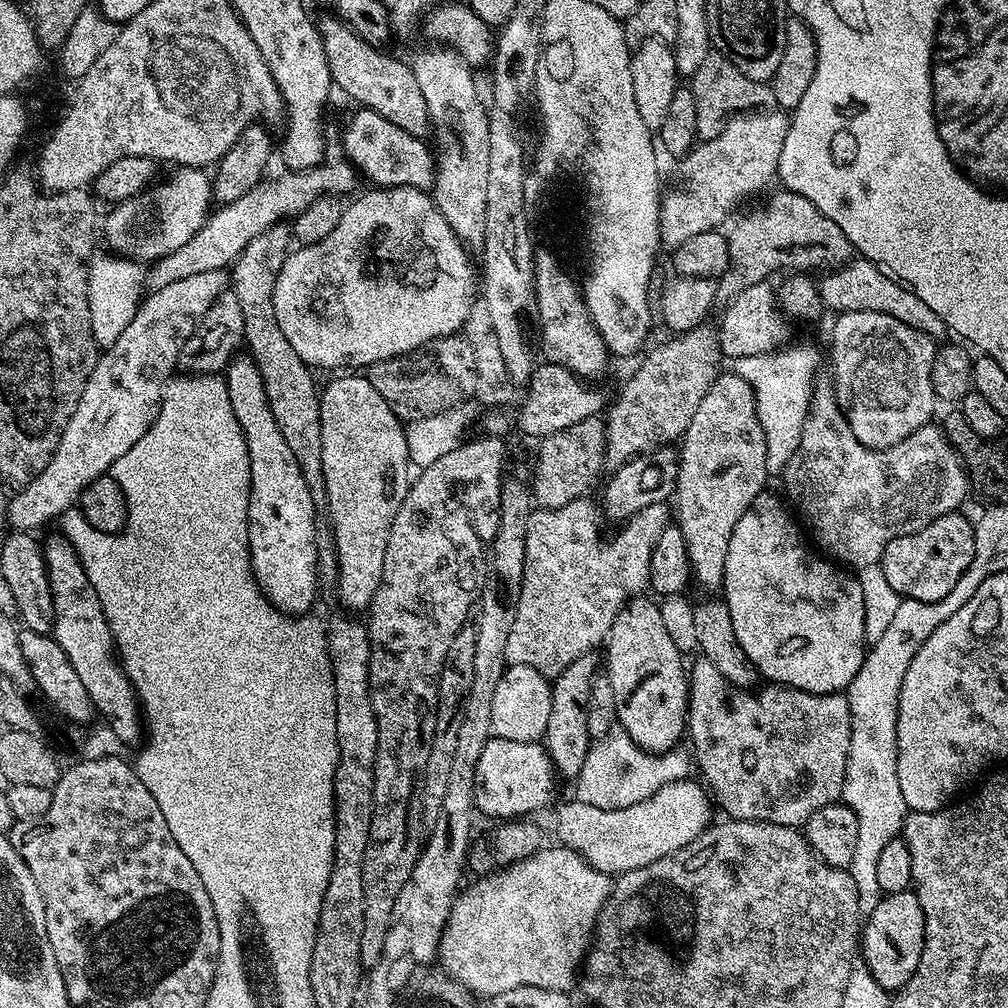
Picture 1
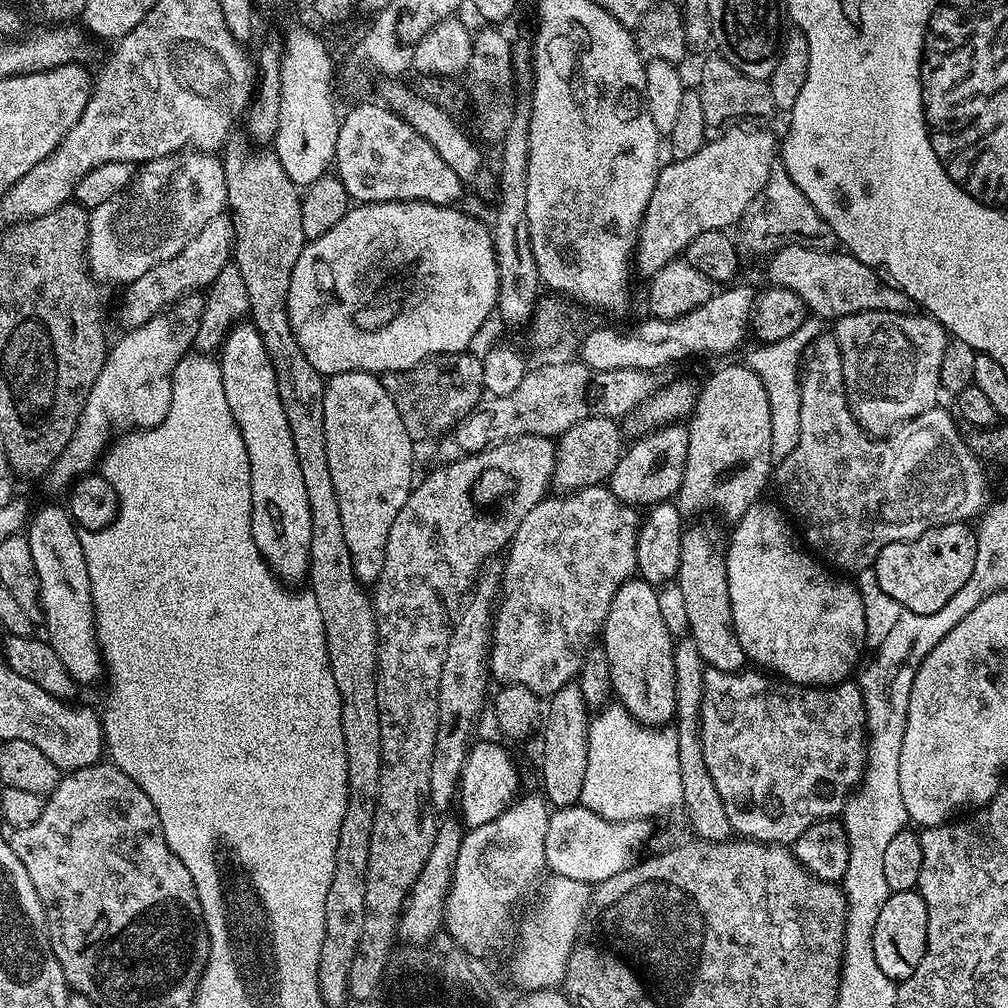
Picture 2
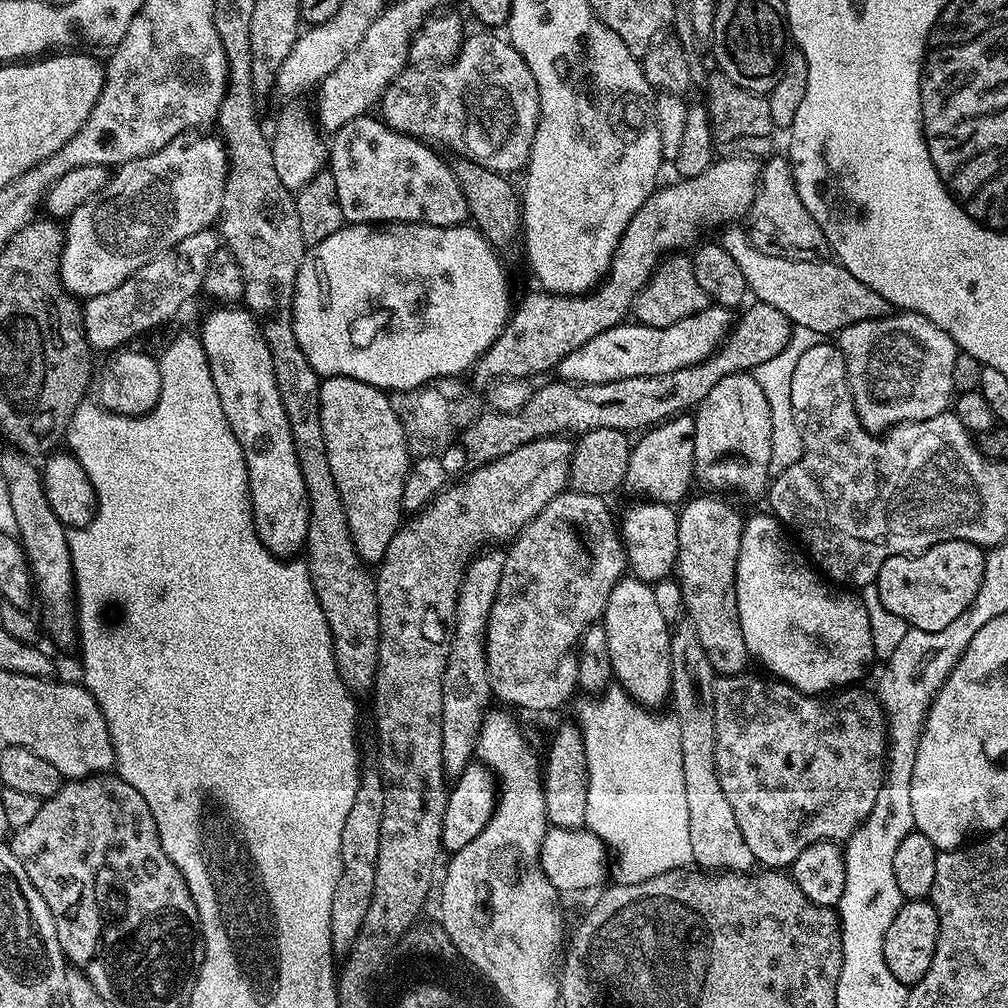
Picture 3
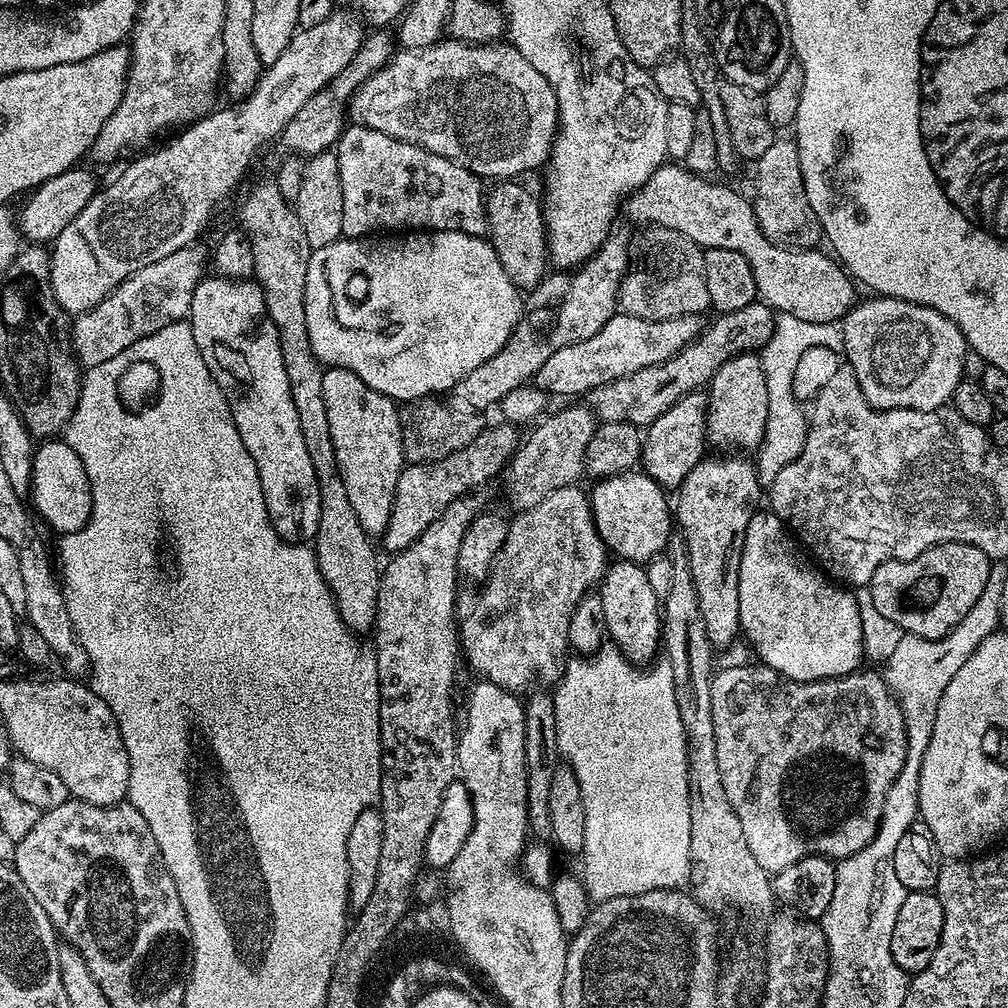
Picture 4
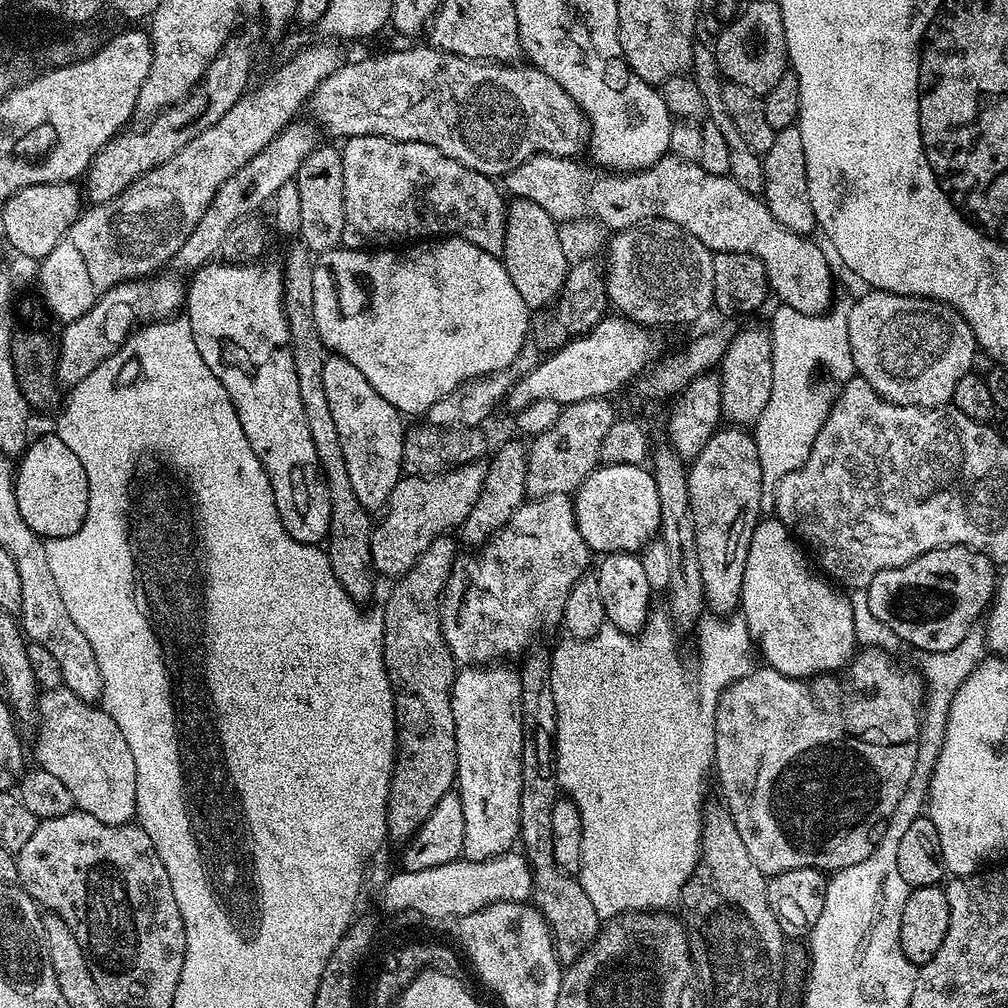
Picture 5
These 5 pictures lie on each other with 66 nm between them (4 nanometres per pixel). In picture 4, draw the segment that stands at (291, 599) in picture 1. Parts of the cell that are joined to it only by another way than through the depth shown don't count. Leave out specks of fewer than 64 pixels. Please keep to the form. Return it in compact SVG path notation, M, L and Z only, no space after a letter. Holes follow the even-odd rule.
M212 274L194 290L194 298L186 319L192 325L198 350L202 350L204 361L212 372L214 382L218 382L230 406L238 438L242 438L250 458L254 458L254 466L262 482L266 510L274 530L281 540L289 544L302 544L315 541L318 530L316 518L322 514L322 498L318 494L318 478L314 474L314 462L308 460L306 441L300 436L298 414L292 411L290 378L284 377L286 366L282 362L282 346L278 343L278 330L270 318L263 296L264 291L255 279L224 280Z

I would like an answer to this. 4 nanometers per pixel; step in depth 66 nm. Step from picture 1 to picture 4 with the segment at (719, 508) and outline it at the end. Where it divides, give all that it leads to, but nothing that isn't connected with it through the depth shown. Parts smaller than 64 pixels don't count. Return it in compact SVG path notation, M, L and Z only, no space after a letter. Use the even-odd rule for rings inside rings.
M744 352L730 358L718 374L714 374L708 385L708 444L716 450L759 449L764 443L768 399L766 398L766 378L760 365L759 355Z

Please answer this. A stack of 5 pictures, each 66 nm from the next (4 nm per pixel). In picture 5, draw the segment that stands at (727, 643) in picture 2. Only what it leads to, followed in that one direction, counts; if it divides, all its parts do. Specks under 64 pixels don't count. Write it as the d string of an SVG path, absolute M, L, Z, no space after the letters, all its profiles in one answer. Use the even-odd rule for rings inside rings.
M721 426L702 446L702 454L691 461L688 469L690 510L694 514L694 534L698 540L698 566L702 568L702 586L707 607L716 614L732 614L740 607L742 574L746 574L746 554L750 538L761 519L760 503L764 500L764 467L760 461L760 445L751 431L740 426Z

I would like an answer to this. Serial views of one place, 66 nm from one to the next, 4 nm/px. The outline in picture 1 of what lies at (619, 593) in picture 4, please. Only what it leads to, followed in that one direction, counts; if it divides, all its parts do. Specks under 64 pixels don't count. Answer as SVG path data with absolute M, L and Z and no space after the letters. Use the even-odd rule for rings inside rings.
M629 599L616 615L606 641L606 675L614 686L619 727L644 751L663 754L673 751L686 732L689 673L685 657L666 634L659 603L652 600Z

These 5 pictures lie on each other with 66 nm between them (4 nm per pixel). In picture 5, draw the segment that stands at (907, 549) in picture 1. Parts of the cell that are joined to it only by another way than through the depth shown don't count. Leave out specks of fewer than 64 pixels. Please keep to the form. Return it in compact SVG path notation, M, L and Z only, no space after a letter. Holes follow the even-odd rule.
M949 544L946 548L930 550L900 568L887 568L874 574L867 586L870 613L890 626L905 645L913 644L924 652L954 650L969 630L977 627L979 620L976 619L987 613L996 595L997 583L997 565L987 554ZM908 612L920 612L924 620L920 620L920 624L908 624L908 620L916 620L916 616L908 616Z

